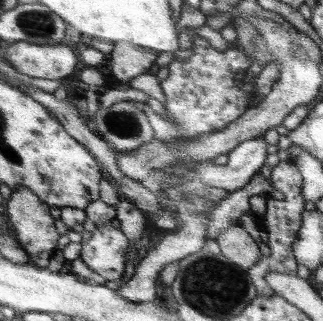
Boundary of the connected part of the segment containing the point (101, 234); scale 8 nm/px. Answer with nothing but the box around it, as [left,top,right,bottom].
[83,224,132,282]

